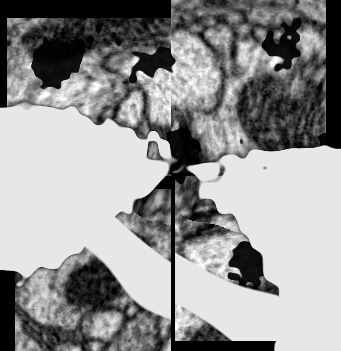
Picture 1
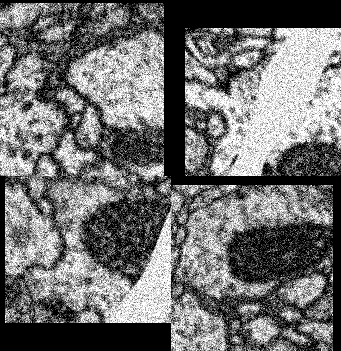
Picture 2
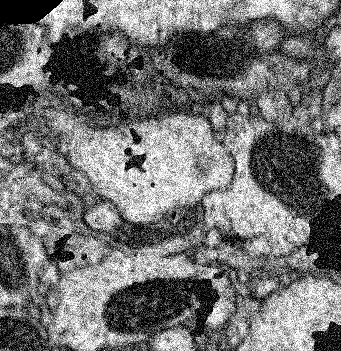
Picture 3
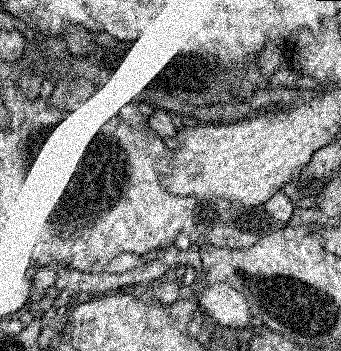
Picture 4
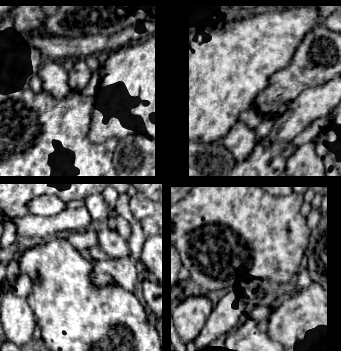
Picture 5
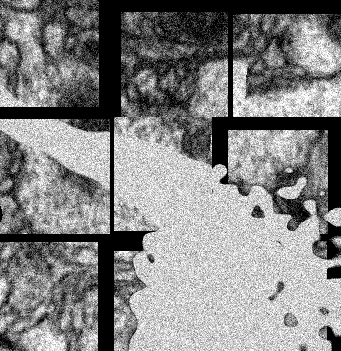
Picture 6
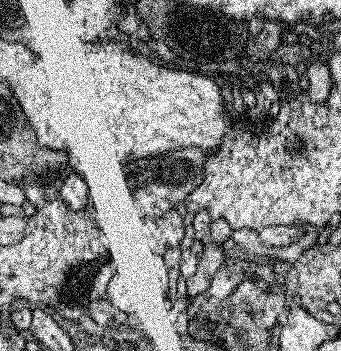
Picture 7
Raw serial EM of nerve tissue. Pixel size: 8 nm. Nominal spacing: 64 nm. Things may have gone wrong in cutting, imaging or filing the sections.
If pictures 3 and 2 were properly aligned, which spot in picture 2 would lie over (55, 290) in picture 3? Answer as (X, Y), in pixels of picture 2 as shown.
(181, 229)

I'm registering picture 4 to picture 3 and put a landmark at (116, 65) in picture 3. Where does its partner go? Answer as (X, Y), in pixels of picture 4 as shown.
(270, 76)

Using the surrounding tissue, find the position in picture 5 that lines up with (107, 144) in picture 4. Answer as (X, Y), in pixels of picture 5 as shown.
(28, 110)

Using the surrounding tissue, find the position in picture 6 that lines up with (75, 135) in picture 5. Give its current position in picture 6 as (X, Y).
(144, 126)

